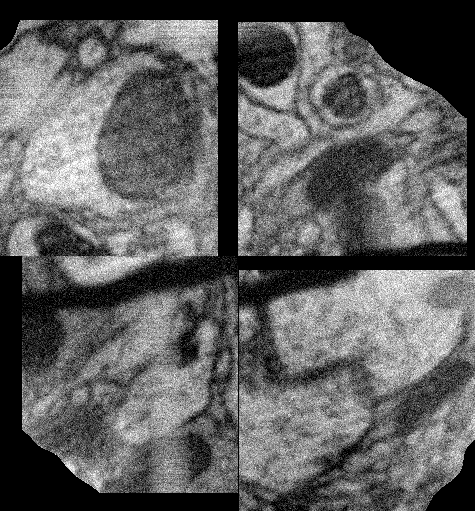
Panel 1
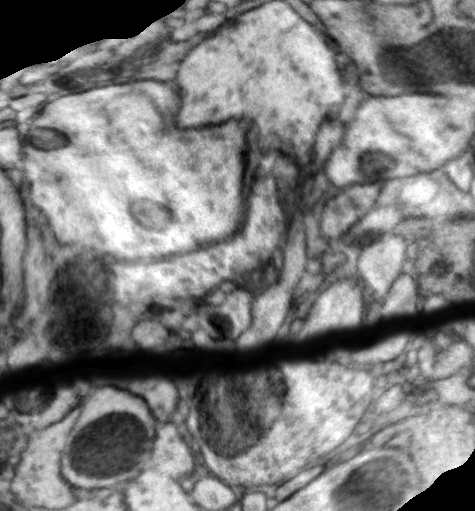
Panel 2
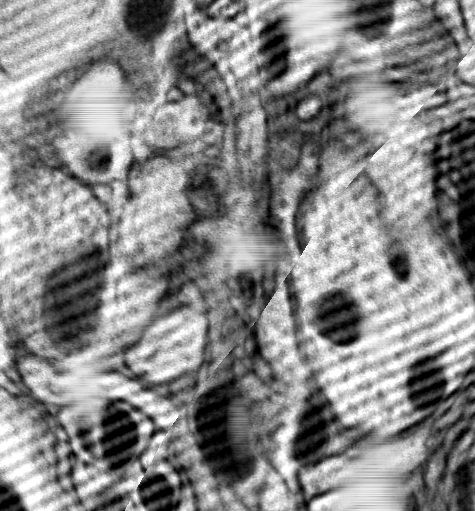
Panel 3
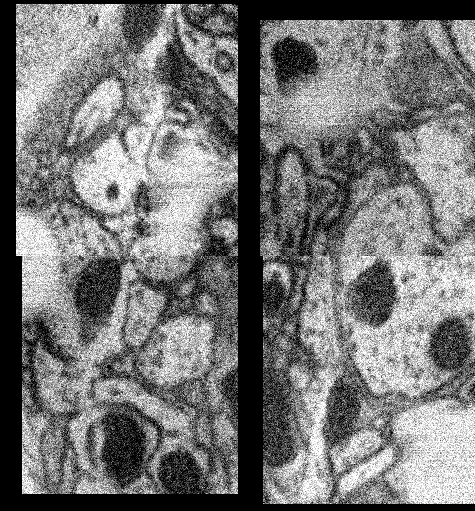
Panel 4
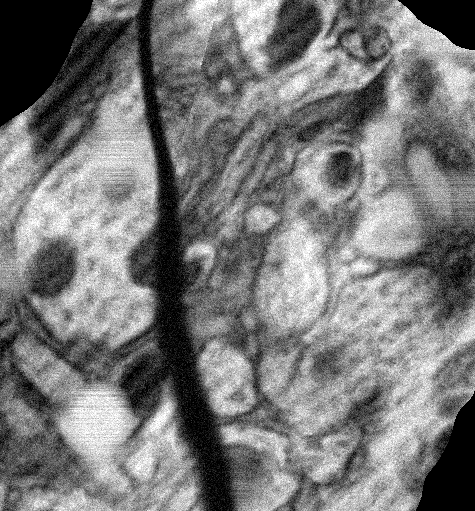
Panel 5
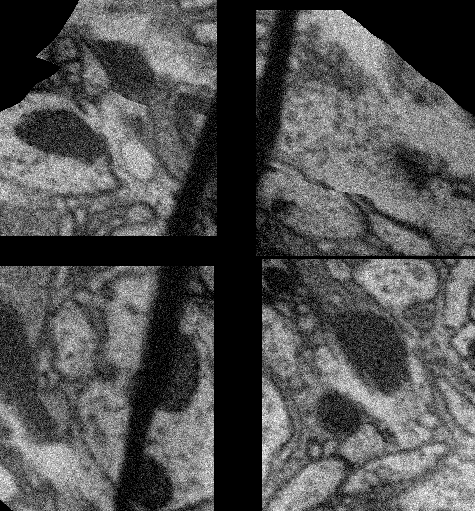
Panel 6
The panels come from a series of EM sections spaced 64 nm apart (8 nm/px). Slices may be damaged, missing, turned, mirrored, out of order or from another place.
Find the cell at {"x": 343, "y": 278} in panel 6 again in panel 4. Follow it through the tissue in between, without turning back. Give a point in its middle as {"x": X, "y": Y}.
{"x": 206, "y": 305}

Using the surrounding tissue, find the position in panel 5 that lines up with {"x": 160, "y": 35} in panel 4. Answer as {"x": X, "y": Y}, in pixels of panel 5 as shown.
{"x": 392, "y": 85}

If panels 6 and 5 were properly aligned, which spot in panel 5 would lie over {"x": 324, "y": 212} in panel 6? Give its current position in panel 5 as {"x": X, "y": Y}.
{"x": 282, "y": 312}

